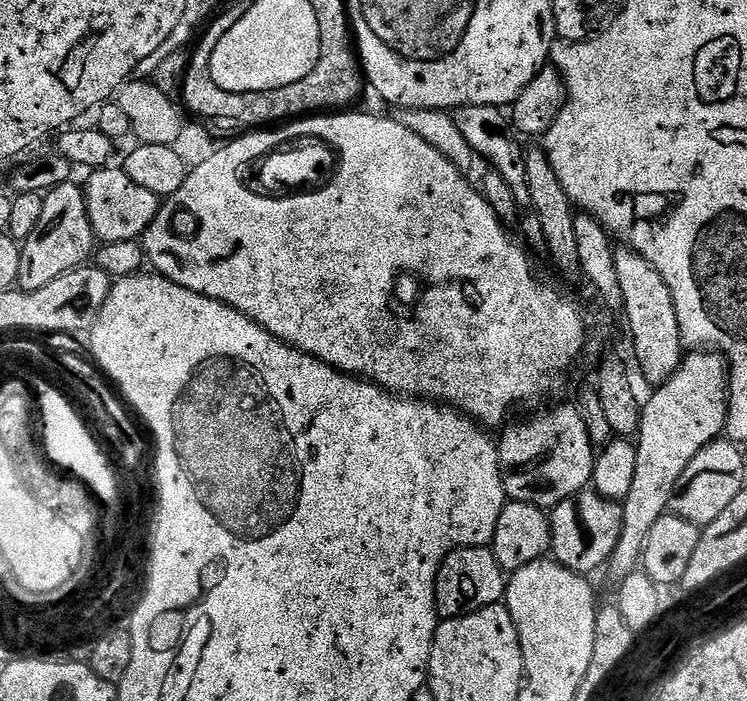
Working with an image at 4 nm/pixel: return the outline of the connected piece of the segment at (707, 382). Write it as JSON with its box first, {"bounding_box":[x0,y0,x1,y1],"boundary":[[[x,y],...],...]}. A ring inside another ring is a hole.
{"bounding_box":[610,351,730,578],"boundary":[[[689,351],[680,369],[653,391],[640,417],[640,465],[634,474],[634,486],[624,504],[624,530],[610,561],[610,567],[621,578],[627,578],[637,571],[648,546],[650,530],[654,522],[658,522],[658,518],[669,511],[668,503],[671,500],[673,503],[677,495],[686,466],[690,466],[699,452],[723,433],[720,431],[724,423],[729,423],[730,360],[720,353],[723,351],[712,351],[716,352]]]}

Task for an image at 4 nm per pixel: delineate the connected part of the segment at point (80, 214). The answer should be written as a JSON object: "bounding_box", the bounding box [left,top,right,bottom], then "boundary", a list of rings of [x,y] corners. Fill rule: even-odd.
{"bounding_box":[19,182,98,292],"boundary":[[[76,182],[59,184],[44,196],[42,218],[38,218],[38,226],[23,241],[24,267],[20,273],[19,287],[36,292],[44,288],[46,282],[54,282],[54,278],[62,278],[62,274],[81,267],[87,261],[84,259],[93,255],[97,247],[96,239],[98,233],[88,212],[85,189],[81,185],[79,188]]]}

